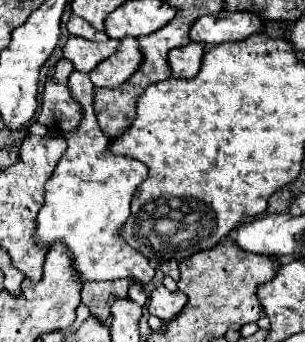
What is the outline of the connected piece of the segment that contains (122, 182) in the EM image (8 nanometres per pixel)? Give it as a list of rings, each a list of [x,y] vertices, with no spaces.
[[[73,71],[69,77],[69,87],[73,97],[83,107],[83,119],[77,133],[65,135],[67,151],[45,183],[45,203],[37,215],[35,239],[43,247],[51,247],[57,241],[67,243],[83,283],[121,277],[149,283],[155,275],[149,259],[121,239],[121,227],[129,217],[133,193],[141,181],[147,179],[147,167],[137,159],[113,155],[109,151],[111,137],[105,135],[97,125],[93,109],[95,85],[91,83],[89,75]]]

